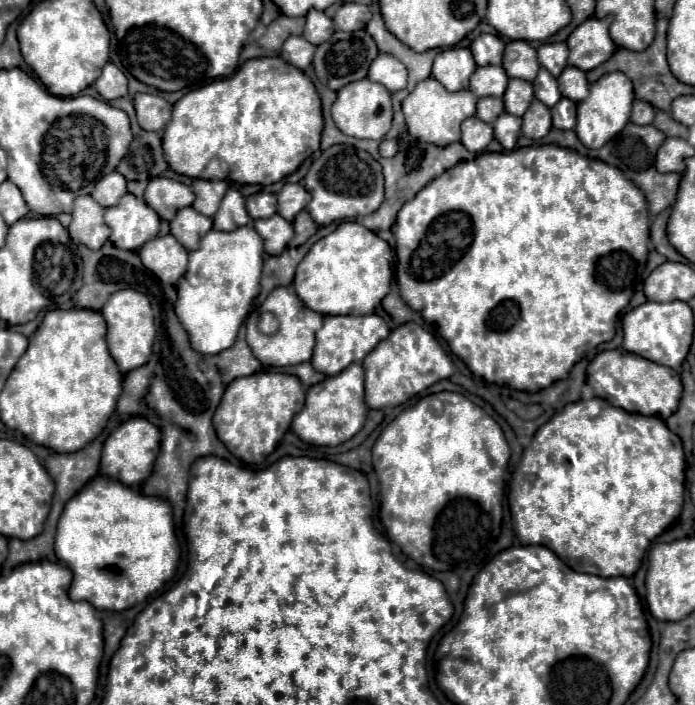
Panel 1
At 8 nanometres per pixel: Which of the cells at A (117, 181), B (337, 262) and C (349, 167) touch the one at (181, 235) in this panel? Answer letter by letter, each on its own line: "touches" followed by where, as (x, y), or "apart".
A: apart
B: apart
C: apart

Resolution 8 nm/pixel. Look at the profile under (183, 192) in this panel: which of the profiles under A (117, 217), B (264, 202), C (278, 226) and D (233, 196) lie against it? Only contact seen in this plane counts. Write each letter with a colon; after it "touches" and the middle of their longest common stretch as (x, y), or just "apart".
A: touches (152, 208)
B: apart
C: apart
D: apart

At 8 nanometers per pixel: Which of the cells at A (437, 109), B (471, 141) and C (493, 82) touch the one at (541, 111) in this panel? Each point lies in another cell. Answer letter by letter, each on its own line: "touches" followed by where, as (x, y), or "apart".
A: apart
B: apart
C: apart

